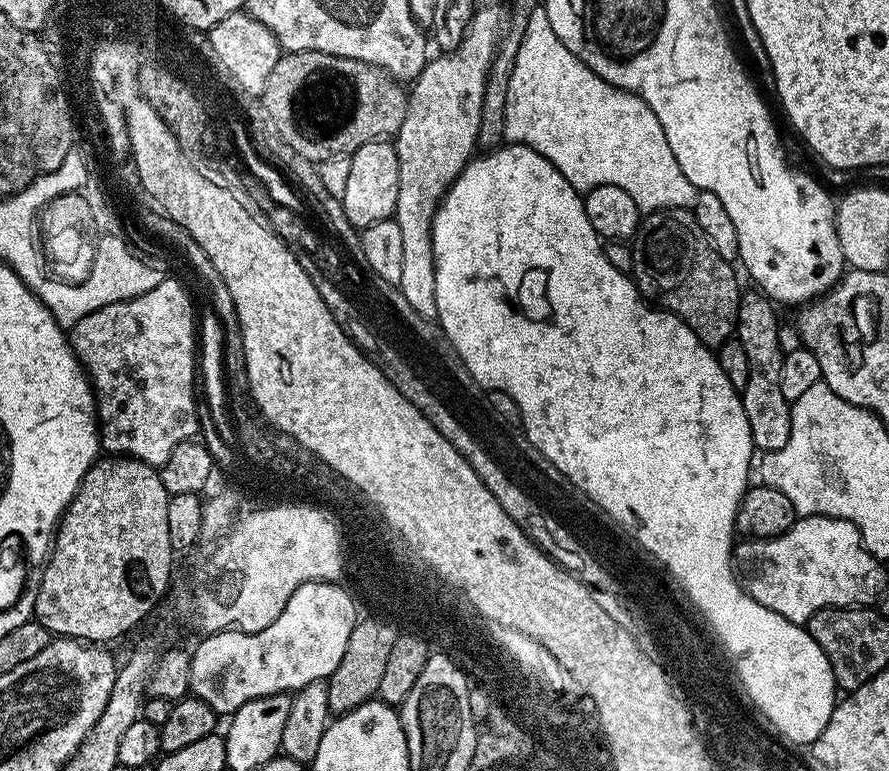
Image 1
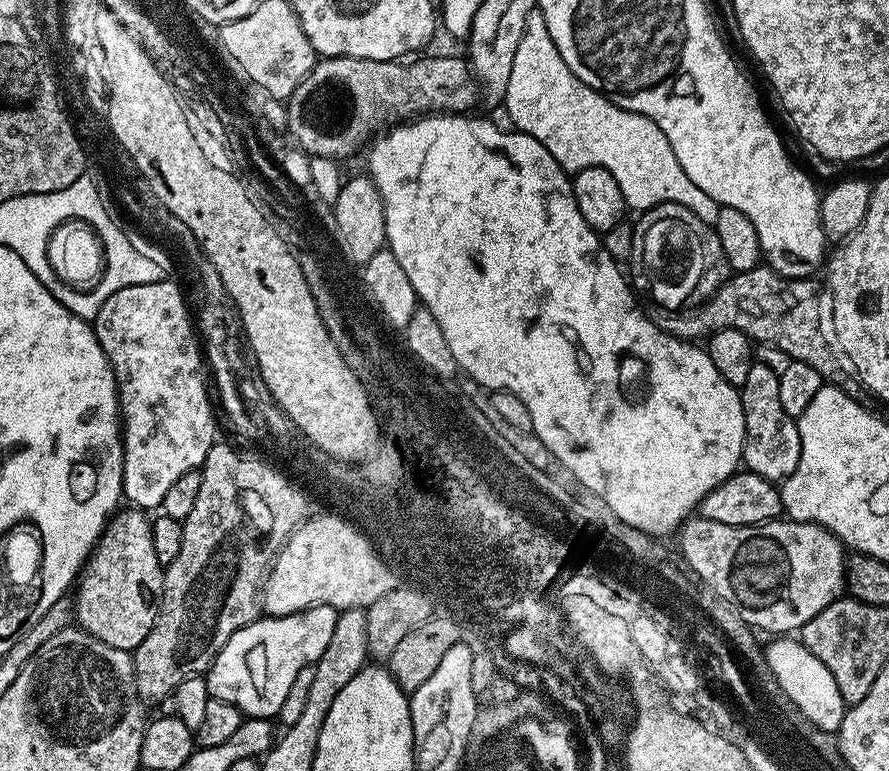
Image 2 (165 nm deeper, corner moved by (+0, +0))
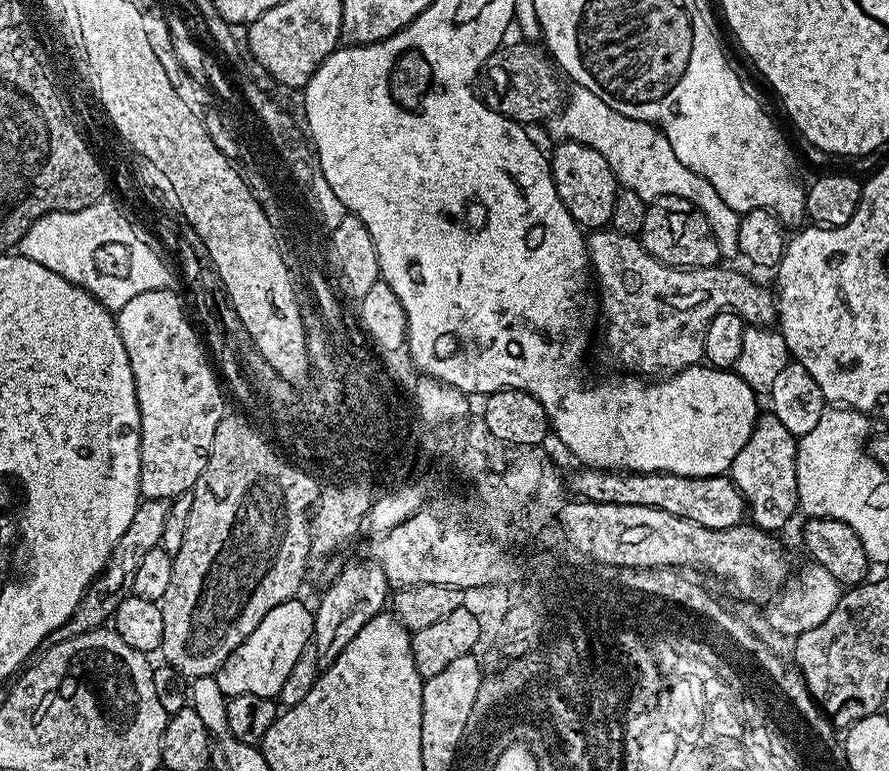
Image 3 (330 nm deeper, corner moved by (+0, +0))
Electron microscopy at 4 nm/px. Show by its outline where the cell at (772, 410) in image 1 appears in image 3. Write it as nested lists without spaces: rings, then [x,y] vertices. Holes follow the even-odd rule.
[[[768,410],[765,411],[765,416],[764,413],[757,415],[756,425],[746,442],[746,446],[742,446],[742,450],[738,450],[738,454],[732,463],[730,478],[736,483],[740,497],[744,499],[747,515],[750,517],[751,523],[764,532],[779,533],[779,528],[786,527],[791,522],[792,515],[797,515],[800,507],[798,474],[796,473],[797,443],[797,437],[792,436],[790,430],[786,430],[786,426],[782,426],[782,422],[778,422],[774,413]]]

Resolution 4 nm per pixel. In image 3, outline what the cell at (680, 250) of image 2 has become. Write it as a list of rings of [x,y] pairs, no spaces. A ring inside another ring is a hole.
[[[657,196],[648,204],[638,239],[650,255],[672,268],[710,268],[722,260],[710,222],[694,205],[677,196]]]

